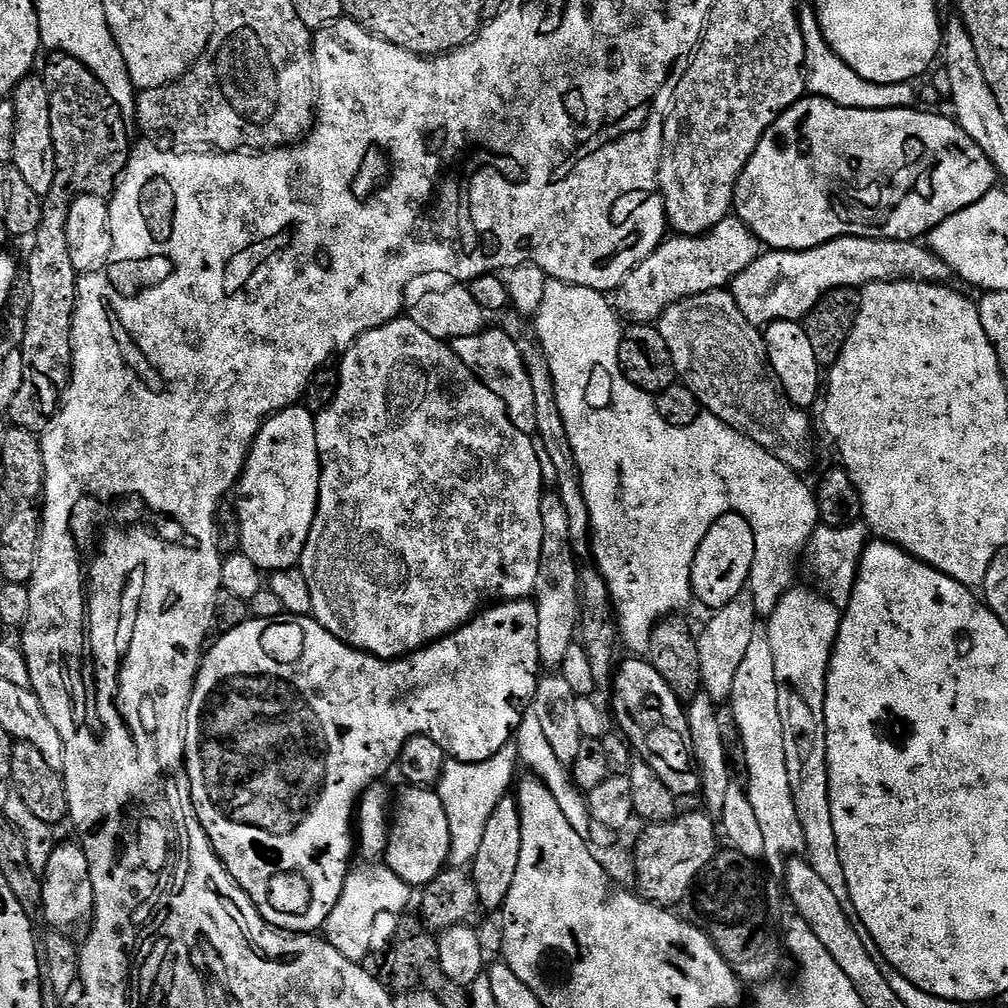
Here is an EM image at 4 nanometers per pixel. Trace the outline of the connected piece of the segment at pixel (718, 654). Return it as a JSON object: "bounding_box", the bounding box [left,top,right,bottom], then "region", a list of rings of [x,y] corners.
{"bounding_box":[696,594,758,702],"region":[[[741,594],[734,602],[730,602],[725,608],[717,608],[711,613],[708,625],[698,632],[696,645],[700,655],[700,678],[703,691],[707,692],[716,702],[724,702],[729,699],[734,678],[739,666],[748,650],[751,635],[758,627],[758,615],[752,605],[752,599],[748,594]]]}

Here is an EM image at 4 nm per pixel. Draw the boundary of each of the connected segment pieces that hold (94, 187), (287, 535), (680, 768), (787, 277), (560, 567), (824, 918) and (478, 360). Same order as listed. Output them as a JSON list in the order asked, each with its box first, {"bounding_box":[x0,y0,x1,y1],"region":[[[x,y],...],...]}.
[{"bounding_box":[42,52,130,197],"region":[[[53,52],[47,58],[48,65],[42,79],[52,107],[50,126],[52,147],[56,149],[57,173],[64,175],[65,172],[69,176],[67,179],[81,193],[111,197],[130,155],[125,117],[100,87],[94,73],[82,62],[64,52]]]},{"bounding_box":[236,403,320,574],"region":[[[303,403],[292,405],[291,408],[284,408],[281,412],[275,412],[273,416],[269,416],[260,428],[255,440],[252,441],[251,448],[248,449],[248,461],[244,464],[244,470],[240,474],[238,481],[238,493],[240,492],[240,501],[237,502],[236,508],[240,511],[240,544],[245,556],[250,558],[250,562],[254,562],[254,566],[263,570],[265,573],[273,574],[286,568],[294,568],[299,565],[300,555],[308,541],[310,534],[310,526],[316,517],[316,507],[318,506],[318,498],[320,497],[320,455],[318,454],[318,446],[316,445],[316,416],[308,413],[304,409]]]},{"bounding_box":[616,658,701,798],"region":[[[632,658],[636,660],[624,660],[620,669],[616,672],[616,704],[620,707],[616,712],[616,720],[620,728],[632,739],[635,750],[656,771],[662,783],[670,789],[677,798],[688,796],[691,792],[701,791],[701,769],[693,759],[691,734],[688,729],[686,708],[681,697],[668,685],[666,678],[656,669],[655,663],[647,662],[644,658]]]},{"bounding_box":[730,236,953,326],"region":[[[840,236],[817,248],[805,252],[765,251],[742,274],[738,274],[730,285],[730,291],[738,310],[747,320],[757,326],[767,326],[776,320],[803,321],[824,295],[834,288],[849,290],[863,289],[866,284],[876,284],[879,280],[922,280],[929,284],[944,284],[953,279],[952,268],[931,248],[914,240],[871,240],[861,236]]]},{"bounding_box":[537,493,580,670],"region":[[[549,493],[545,497],[544,509],[543,554],[540,559],[540,570],[541,577],[546,580],[548,578],[548,586],[541,585],[538,590],[538,596],[541,596],[537,603],[538,646],[541,665],[554,670],[561,667],[568,648],[572,646],[576,638],[580,612],[580,568],[574,560],[570,544],[570,518],[561,496]]]},{"bounding_box":[782,858,898,1001],"region":[[[804,858],[790,859],[782,884],[786,889],[787,899],[789,896],[793,906],[796,907],[795,915],[807,922],[808,927],[814,930],[814,934],[820,939],[822,946],[826,946],[826,950],[830,950],[830,958],[834,958],[834,962],[838,962],[838,966],[842,966],[842,974],[846,974],[846,978],[850,978],[854,987],[862,990],[864,996],[869,999],[897,1001],[898,994],[894,994],[894,990],[888,984],[887,975],[883,971],[880,973],[880,968],[876,965],[877,957],[875,955],[872,957],[868,953],[869,945],[866,943],[865,937],[858,931],[857,925],[850,919],[849,913],[842,910],[838,898],[834,898],[834,890],[830,890],[830,886],[826,886],[826,882],[822,882],[820,873],[816,871],[815,867]]]},{"bounding_box":[450,326,536,433],"region":[[[492,326],[478,334],[470,334],[466,338],[453,340],[450,347],[471,372],[483,377],[504,397],[504,404],[508,407],[509,414],[515,419],[516,425],[524,432],[531,433],[536,426],[534,391],[531,390],[531,380],[524,368],[520,346],[499,326]]]}]

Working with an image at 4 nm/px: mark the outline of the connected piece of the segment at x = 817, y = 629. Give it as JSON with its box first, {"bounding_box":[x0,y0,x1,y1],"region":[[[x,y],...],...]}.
{"bounding_box":[766,587,841,713],"region":[[[793,587],[785,593],[767,617],[766,629],[768,632],[770,650],[773,651],[775,660],[776,682],[781,689],[790,691],[796,695],[796,704],[800,708],[809,708],[810,711],[819,713],[824,708],[824,693],[826,691],[827,677],[832,662],[832,653],[836,646],[836,638],[840,635],[841,609],[831,603],[826,595],[819,591],[811,592],[808,588]]]}

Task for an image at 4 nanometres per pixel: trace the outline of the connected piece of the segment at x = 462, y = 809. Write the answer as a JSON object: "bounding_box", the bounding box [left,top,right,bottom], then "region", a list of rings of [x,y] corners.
{"bounding_box":[439,742,518,866],"region":[[[510,742],[486,762],[453,763],[453,768],[449,767],[446,775],[439,781],[440,800],[448,809],[450,834],[456,835],[456,866],[471,865],[478,854],[482,836],[490,830],[491,824],[488,823],[491,822],[500,799],[507,794],[508,787],[512,784],[512,775],[516,772],[516,754],[518,755],[517,745]]]}

